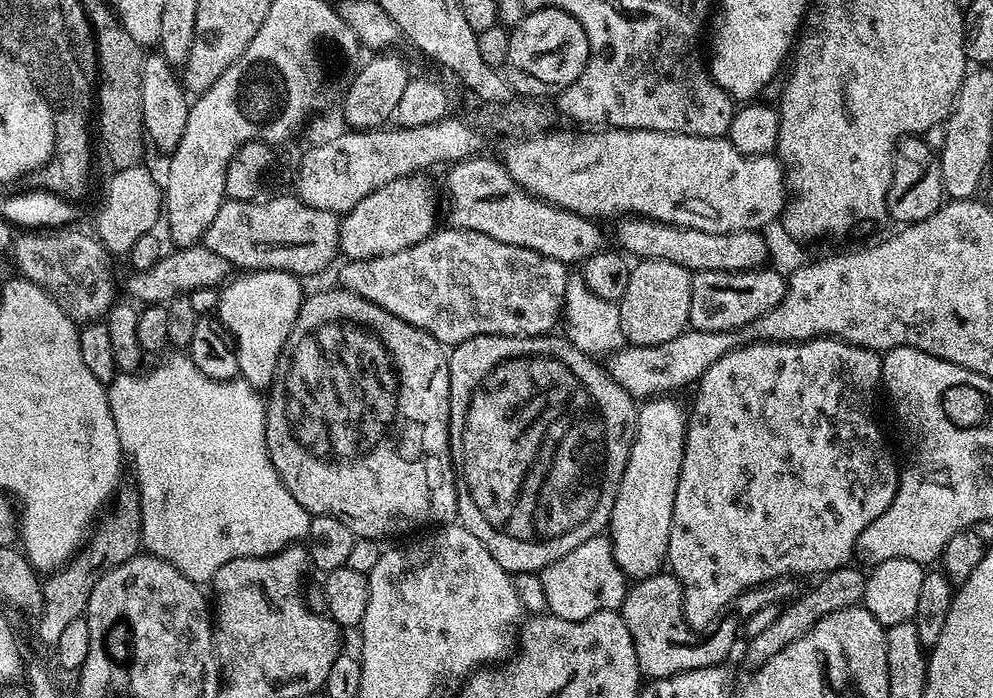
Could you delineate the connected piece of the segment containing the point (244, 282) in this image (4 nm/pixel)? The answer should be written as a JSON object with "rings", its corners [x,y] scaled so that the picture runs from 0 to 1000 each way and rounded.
{"rings":[[[264,385],[243,388],[238,394],[221,414],[220,458],[236,489],[244,543],[253,556],[270,559],[278,542],[284,496],[288,484],[292,484],[292,473],[296,473],[296,461],[300,456],[300,444],[306,437],[308,418],[302,414],[303,397],[293,390]]]}

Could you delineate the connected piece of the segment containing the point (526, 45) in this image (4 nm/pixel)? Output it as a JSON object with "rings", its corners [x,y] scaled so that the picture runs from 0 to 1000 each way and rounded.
{"rings":[[[547,11],[517,36],[506,102],[519,136],[555,139],[563,136],[585,109],[592,83],[593,57],[585,33],[569,16]]]}

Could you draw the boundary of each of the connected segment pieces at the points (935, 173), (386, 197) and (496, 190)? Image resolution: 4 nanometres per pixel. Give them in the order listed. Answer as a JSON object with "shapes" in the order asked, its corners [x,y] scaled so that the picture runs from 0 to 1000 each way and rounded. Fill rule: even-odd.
{"shapes":[[[[926,192],[906,196],[902,203],[902,215],[898,226],[898,254],[892,284],[894,315],[898,318],[903,315],[903,322],[906,324],[923,321],[937,312],[937,307],[946,301],[952,287],[944,213],[933,209],[931,196]]],[[[418,249],[389,261],[345,305],[342,315],[341,360],[350,372],[372,372],[416,355],[440,331],[439,275],[427,255],[426,251]]],[[[480,221],[450,242],[447,269],[451,274],[451,315],[457,327],[472,327],[475,332],[514,347],[538,358],[550,370],[558,370],[573,381],[587,380],[598,364],[609,360],[608,332],[599,314],[583,309],[533,278],[510,245],[503,228]]]]}

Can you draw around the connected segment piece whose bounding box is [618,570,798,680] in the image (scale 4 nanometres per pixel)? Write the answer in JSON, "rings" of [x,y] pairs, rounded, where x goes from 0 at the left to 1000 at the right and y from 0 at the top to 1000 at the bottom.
{"rings":[[[666,817],[660,825],[650,831],[641,831],[635,838],[630,857],[623,871],[624,884],[630,891],[630,903],[634,903],[634,914],[638,914],[638,937],[642,937],[642,954],[650,970],[666,974],[679,966],[698,963],[704,957],[714,957],[720,951],[729,951],[741,923],[741,905],[746,904],[746,891],[755,885],[755,880],[763,880],[767,868],[772,865],[789,867],[803,852],[803,832],[798,828],[777,831],[763,842],[756,842],[742,857],[739,875],[743,888],[729,880],[722,887],[716,903],[706,908],[693,895],[689,884],[689,847],[676,818]]]}

